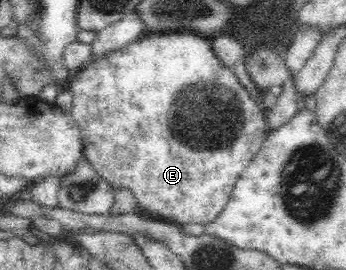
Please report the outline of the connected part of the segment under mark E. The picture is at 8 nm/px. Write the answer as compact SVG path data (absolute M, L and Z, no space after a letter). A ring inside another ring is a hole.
M195 31L147 32L139 40L113 49L102 57L86 63L73 73L66 88L71 90L71 94L73 94L73 108L70 114L80 128L82 155L87 157L91 167L112 187L125 187L133 191L138 206L141 206L143 210L147 209L153 214L171 217L177 224L197 223L204 225L212 223L231 198L235 183L239 180L243 169L251 164L270 131L265 118L266 110L260 100L249 95L245 87L239 83L234 71L231 71L217 57L211 44L211 38L203 37Z

